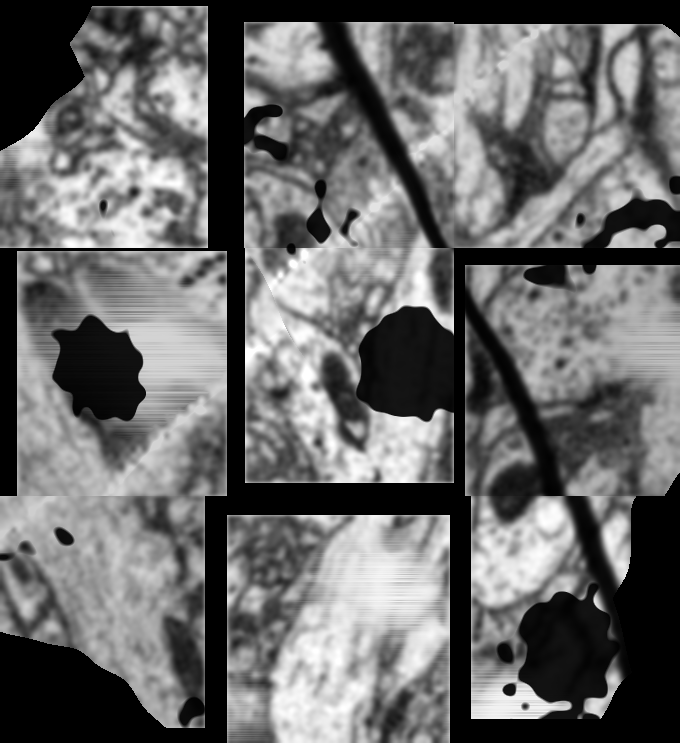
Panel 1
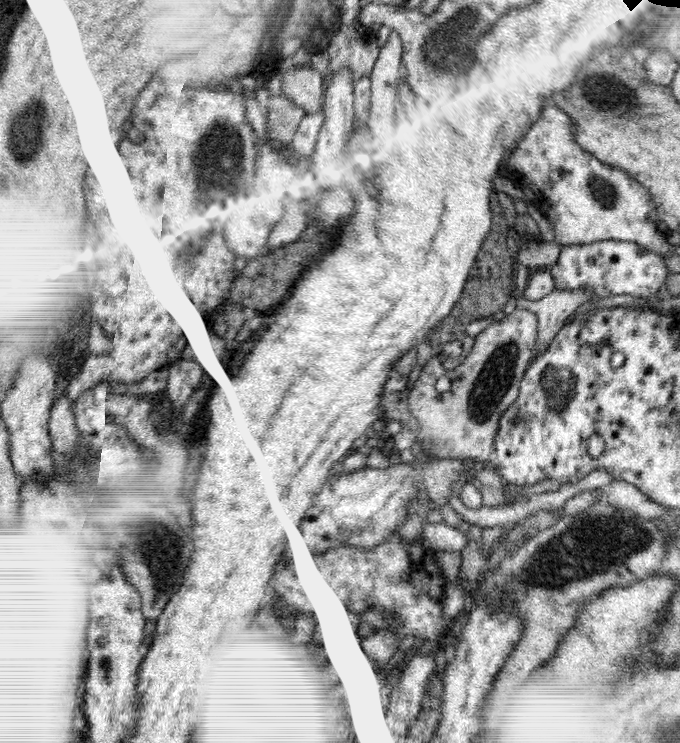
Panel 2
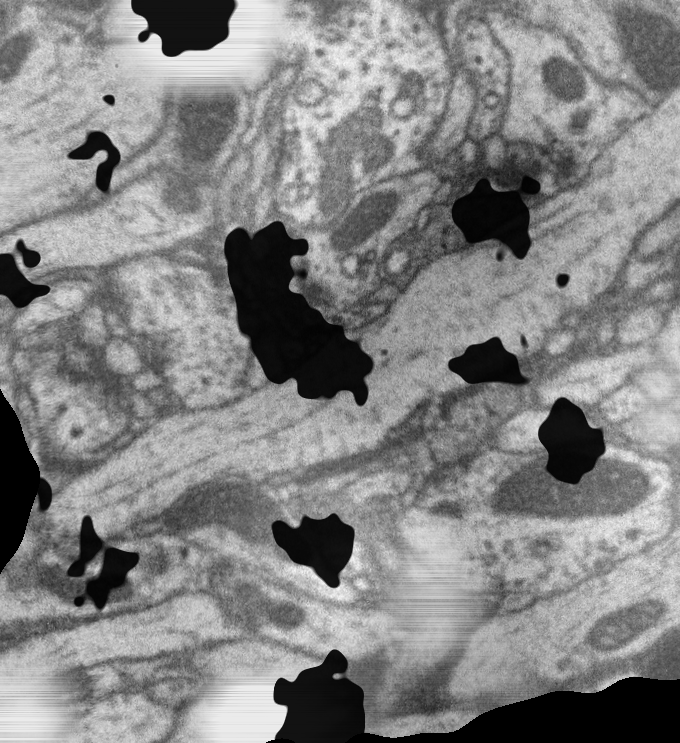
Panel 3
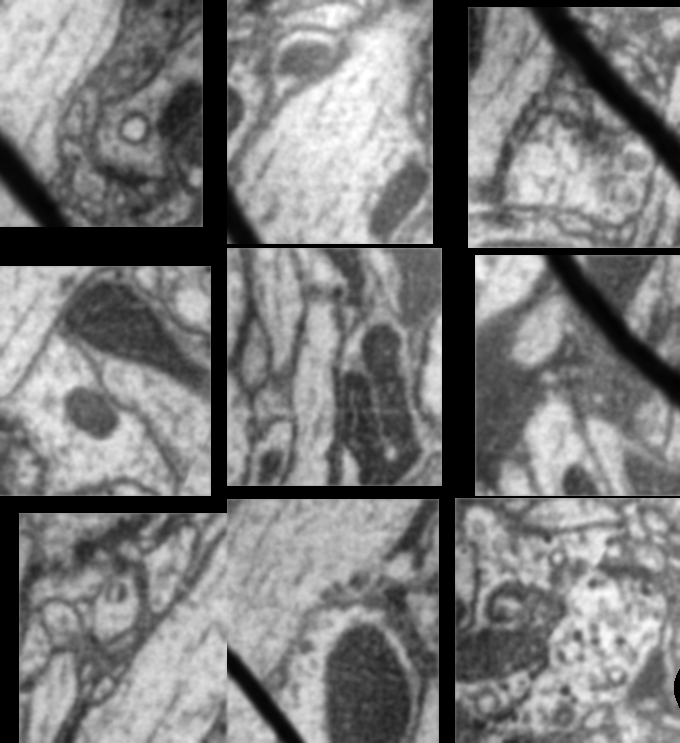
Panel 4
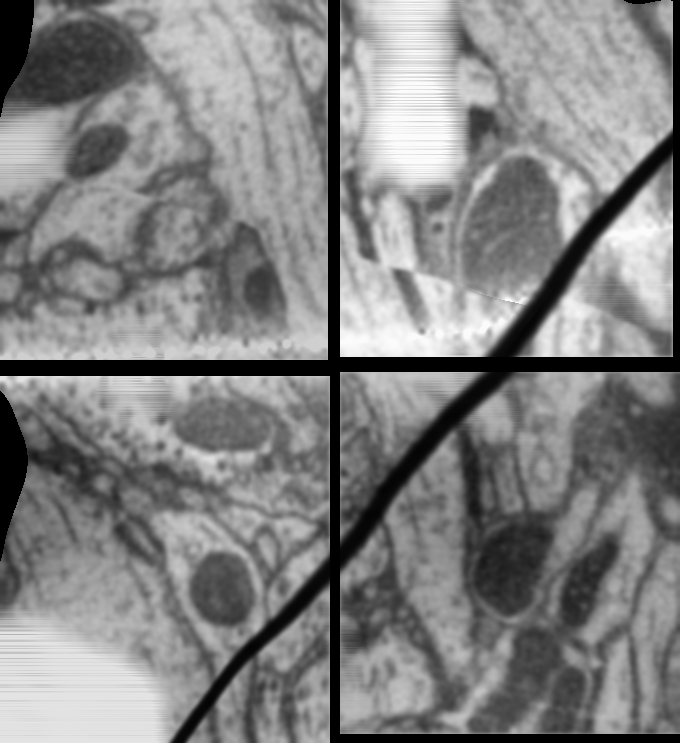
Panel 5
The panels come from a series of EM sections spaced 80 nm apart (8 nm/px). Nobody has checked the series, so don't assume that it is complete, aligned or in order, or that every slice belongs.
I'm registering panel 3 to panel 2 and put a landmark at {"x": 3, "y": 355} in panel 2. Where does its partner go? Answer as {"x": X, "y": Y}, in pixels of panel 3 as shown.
{"x": 427, "y": 668}

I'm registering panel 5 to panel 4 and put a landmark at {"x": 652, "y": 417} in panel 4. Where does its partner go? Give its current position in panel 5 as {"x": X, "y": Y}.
{"x": 541, "y": 465}

